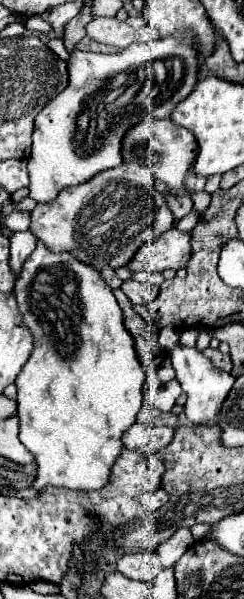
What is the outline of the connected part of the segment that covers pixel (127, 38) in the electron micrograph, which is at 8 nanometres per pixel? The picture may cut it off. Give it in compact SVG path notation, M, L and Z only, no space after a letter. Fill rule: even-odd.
M94 18L86 30L92 40L114 48L126 48L134 42L134 30L118 18Z

